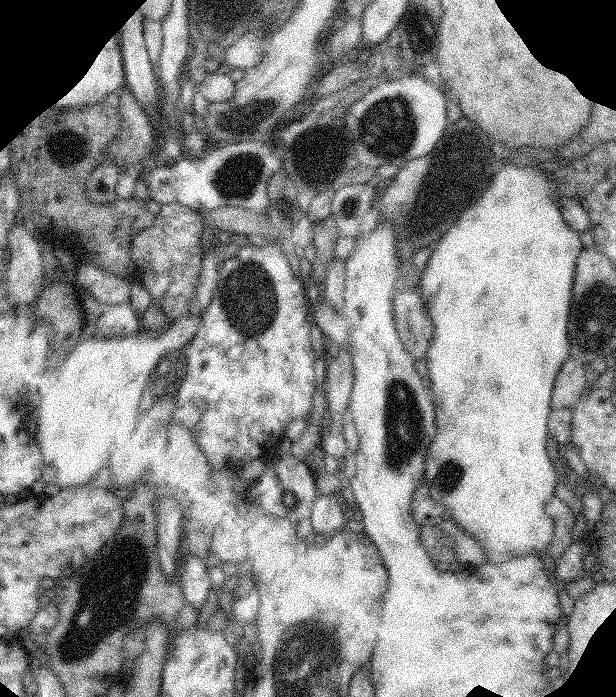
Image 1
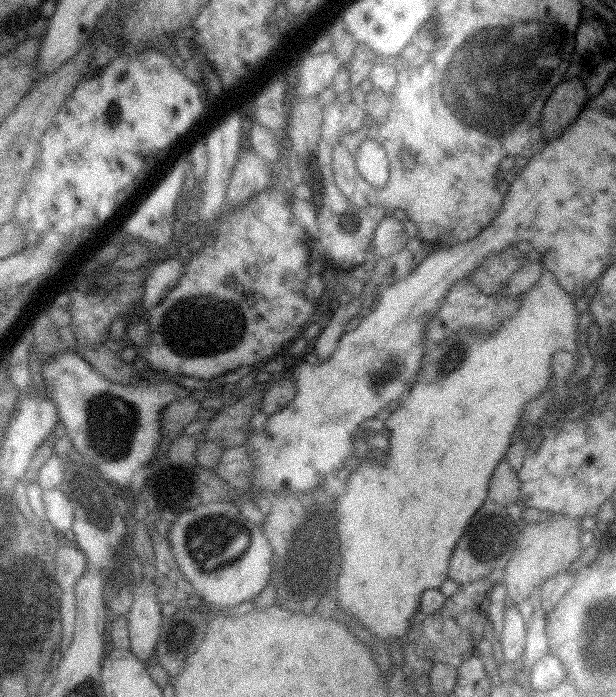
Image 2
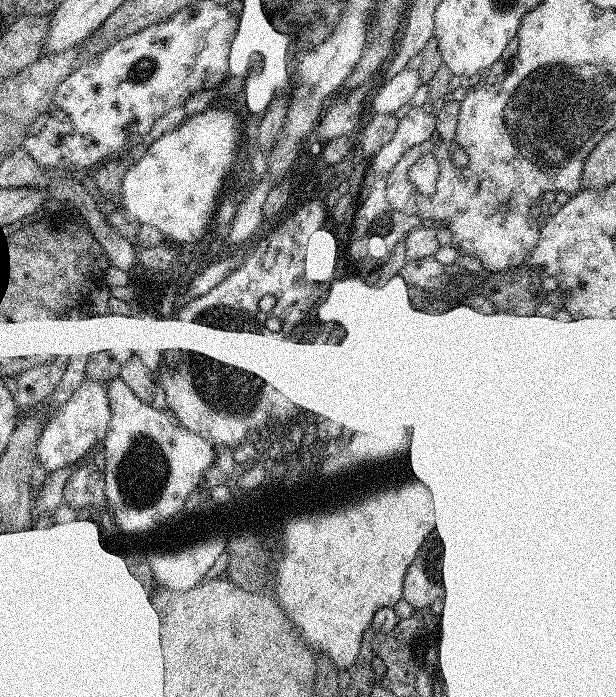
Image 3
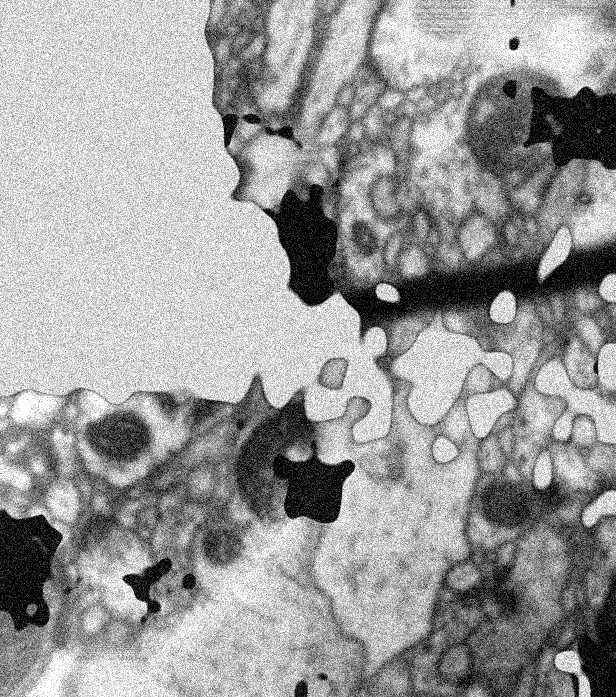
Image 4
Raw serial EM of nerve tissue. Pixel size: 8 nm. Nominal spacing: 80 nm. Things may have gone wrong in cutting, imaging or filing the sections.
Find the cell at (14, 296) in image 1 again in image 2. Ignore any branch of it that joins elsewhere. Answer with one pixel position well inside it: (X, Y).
(30, 265)

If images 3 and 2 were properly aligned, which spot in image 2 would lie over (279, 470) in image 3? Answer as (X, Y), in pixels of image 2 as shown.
(261, 381)

